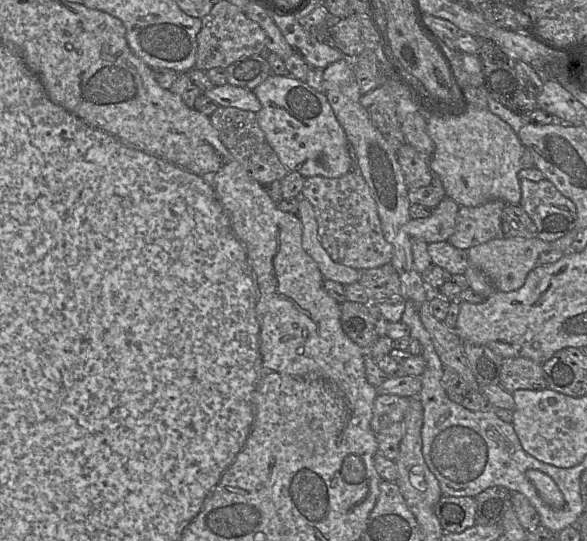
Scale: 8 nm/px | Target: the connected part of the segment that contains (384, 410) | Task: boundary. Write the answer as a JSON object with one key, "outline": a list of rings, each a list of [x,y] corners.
{"outline":[[[378,395],[374,401],[371,429],[377,434],[395,422],[401,422],[409,407],[410,397]]]}

